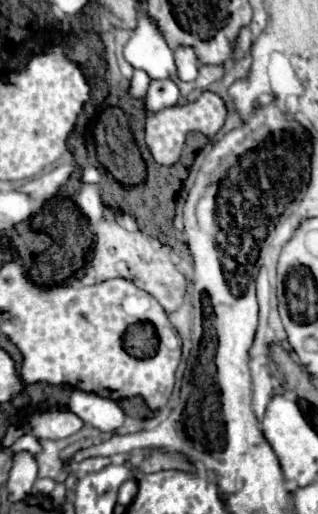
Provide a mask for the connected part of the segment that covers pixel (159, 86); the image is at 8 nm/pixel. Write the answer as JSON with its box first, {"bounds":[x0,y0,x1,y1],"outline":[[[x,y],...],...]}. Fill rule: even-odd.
{"bounds":[146,79,178,115],"outline":[[[162,79],[162,81],[152,81],[148,95],[146,95],[146,113],[154,115],[156,111],[162,111],[170,105],[178,103],[178,87],[174,85],[174,81],[170,79]]]}

